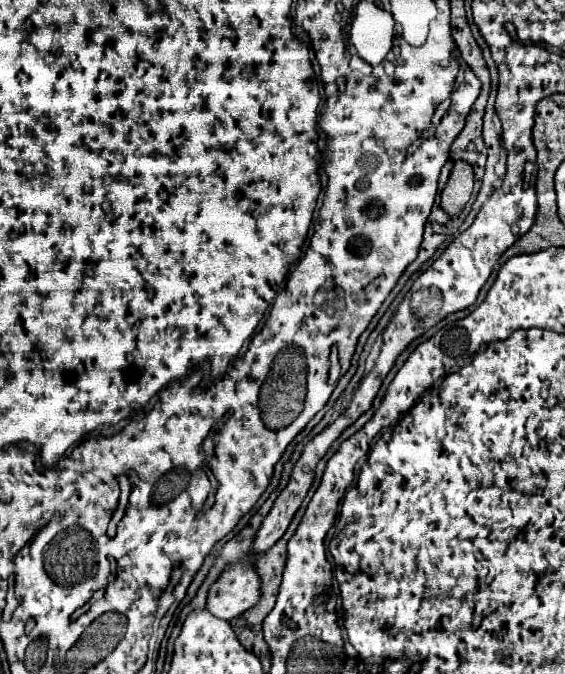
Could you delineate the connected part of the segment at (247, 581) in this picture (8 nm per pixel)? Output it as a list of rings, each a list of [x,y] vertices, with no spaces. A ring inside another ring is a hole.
[[[232,564],[210,588],[206,608],[218,618],[232,620],[258,602],[258,588],[258,574],[248,564]]]

